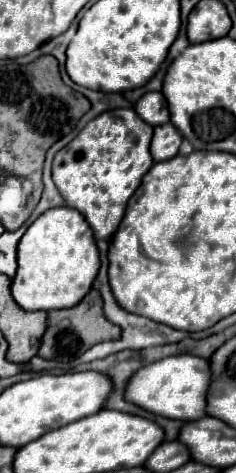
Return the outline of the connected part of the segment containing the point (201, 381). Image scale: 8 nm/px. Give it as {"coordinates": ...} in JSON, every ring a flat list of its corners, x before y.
{"coordinates":[[174,355,150,365,140,367,126,383,124,399,142,407,148,413,178,419,178,421,192,421,206,415,206,391,210,381,208,361,194,357,194,355]]}

